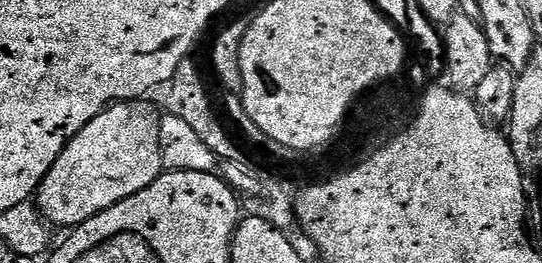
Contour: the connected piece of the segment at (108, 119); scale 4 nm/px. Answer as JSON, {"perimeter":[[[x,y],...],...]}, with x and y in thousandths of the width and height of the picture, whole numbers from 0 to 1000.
{"perimeter":[[[268,376],[212,388],[122,548],[66,734],[66,772],[94,856],[135,875],[146,852],[229,768],[299,665],[295,426]]]}

